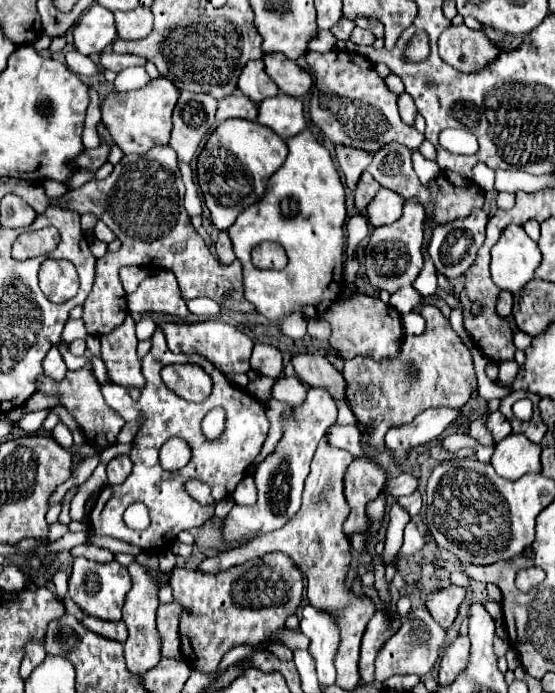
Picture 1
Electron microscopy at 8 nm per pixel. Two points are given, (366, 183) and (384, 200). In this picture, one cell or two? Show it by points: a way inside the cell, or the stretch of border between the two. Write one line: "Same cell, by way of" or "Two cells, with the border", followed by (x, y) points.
Two cells, with the border (365, 215), (369, 203), (375, 198), (375, 195), (379, 192), (379, 189), (382, 186)

